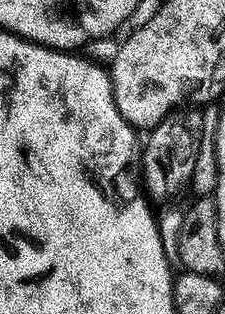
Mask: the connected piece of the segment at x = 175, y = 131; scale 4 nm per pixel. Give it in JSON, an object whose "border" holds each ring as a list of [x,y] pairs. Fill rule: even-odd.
{"border":[[[179,107],[172,110],[159,125],[145,134],[142,150],[142,176],[144,185],[151,194],[174,193],[190,181],[194,168],[198,165],[198,156],[202,153],[202,132],[206,121],[198,109]]]}

